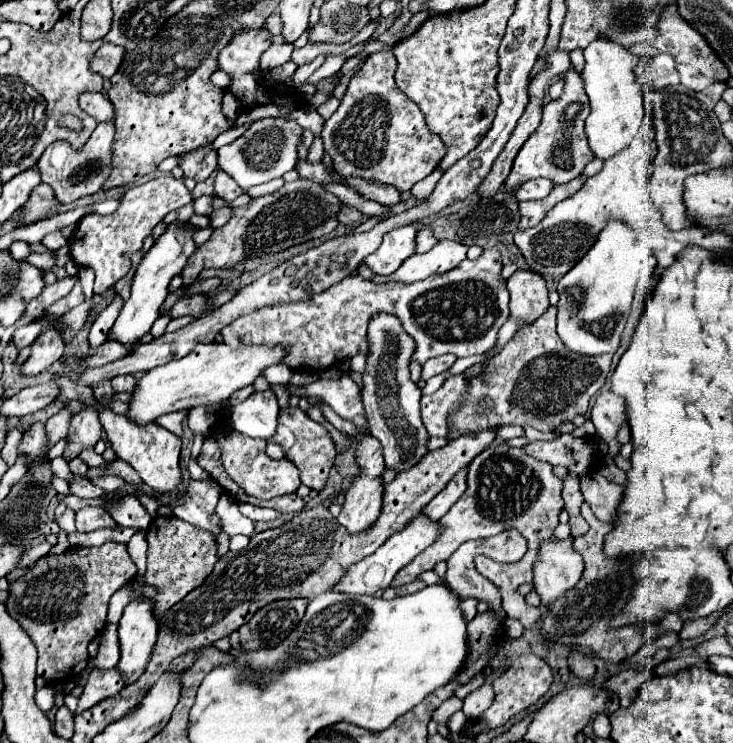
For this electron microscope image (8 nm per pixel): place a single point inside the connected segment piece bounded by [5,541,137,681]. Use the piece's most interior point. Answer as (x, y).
(68, 608)

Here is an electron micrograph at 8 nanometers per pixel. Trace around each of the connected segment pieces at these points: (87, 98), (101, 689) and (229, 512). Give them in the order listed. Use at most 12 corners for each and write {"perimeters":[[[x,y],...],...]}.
{"perimeters":[[[83,93],[79,105],[97,121],[111,121],[113,107],[101,93]],[[93,669],[75,713],[125,687],[119,669]],[[229,495],[217,505],[227,535],[251,535],[255,523],[241,515]]]}

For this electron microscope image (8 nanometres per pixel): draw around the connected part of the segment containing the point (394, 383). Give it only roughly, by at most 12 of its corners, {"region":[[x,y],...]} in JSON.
{"region":[[387,313],[371,319],[361,393],[385,465],[427,453],[415,341]]}

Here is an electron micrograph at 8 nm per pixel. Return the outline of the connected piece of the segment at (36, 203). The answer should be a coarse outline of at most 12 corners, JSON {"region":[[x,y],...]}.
{"region":[[45,183],[19,209],[21,225],[45,219],[61,203]]}

